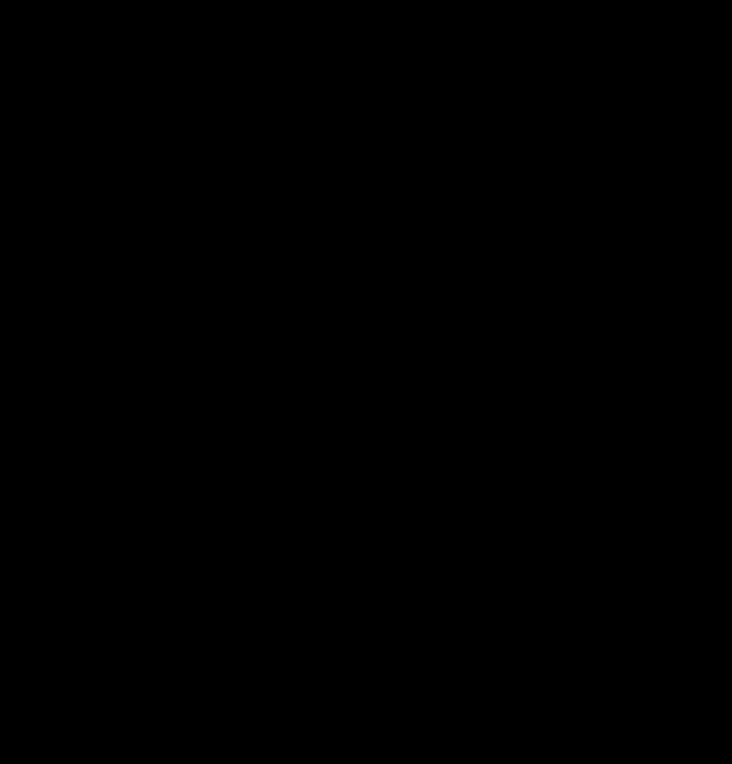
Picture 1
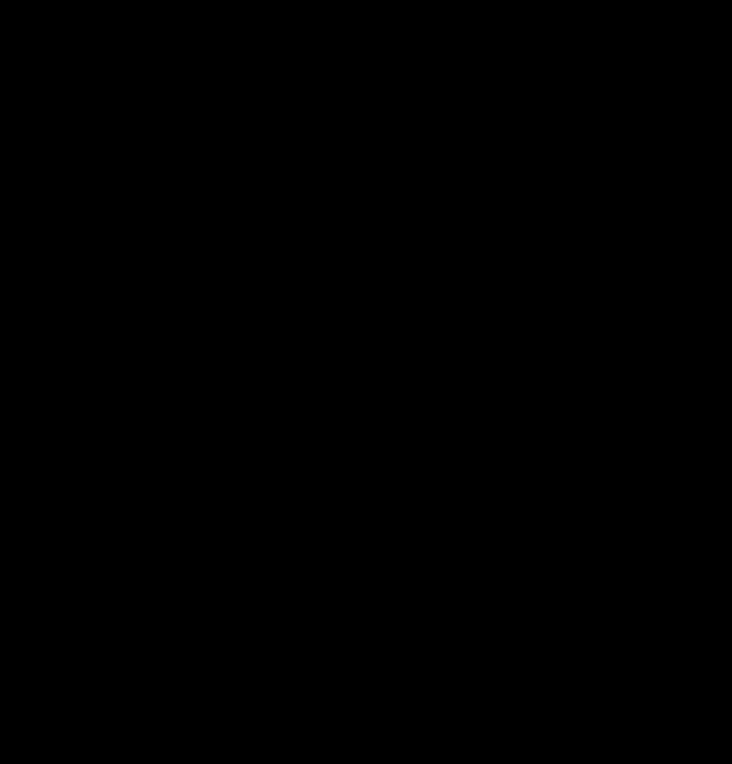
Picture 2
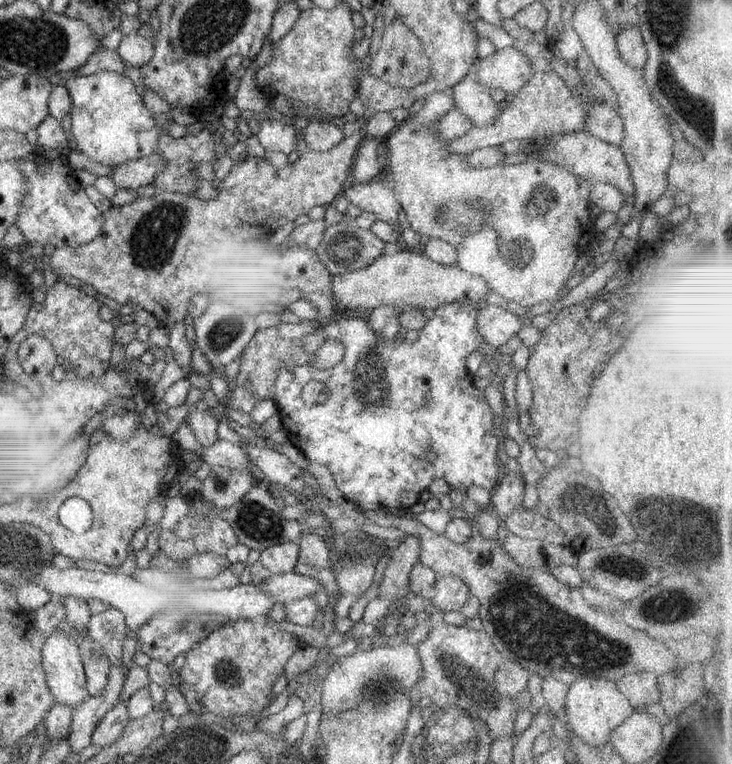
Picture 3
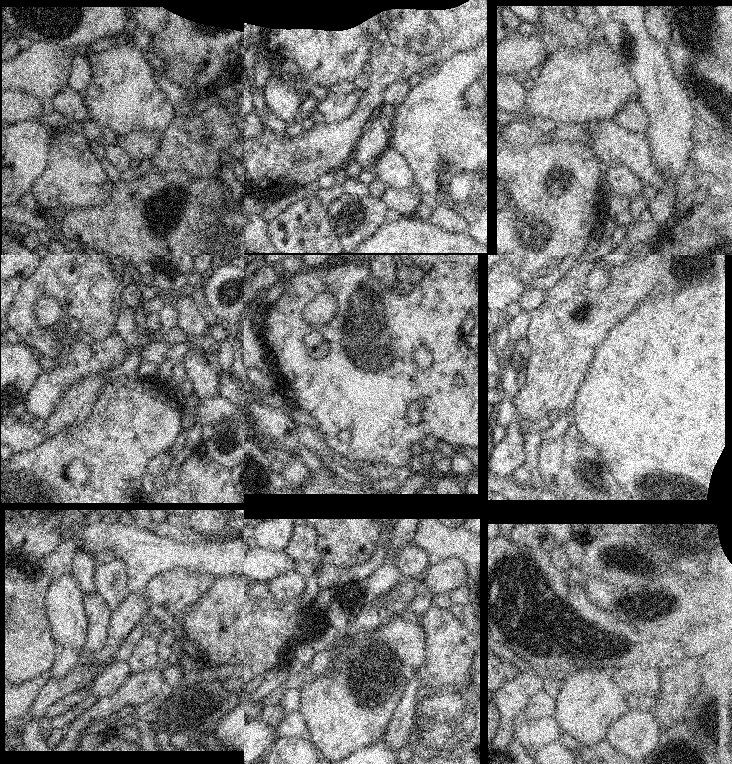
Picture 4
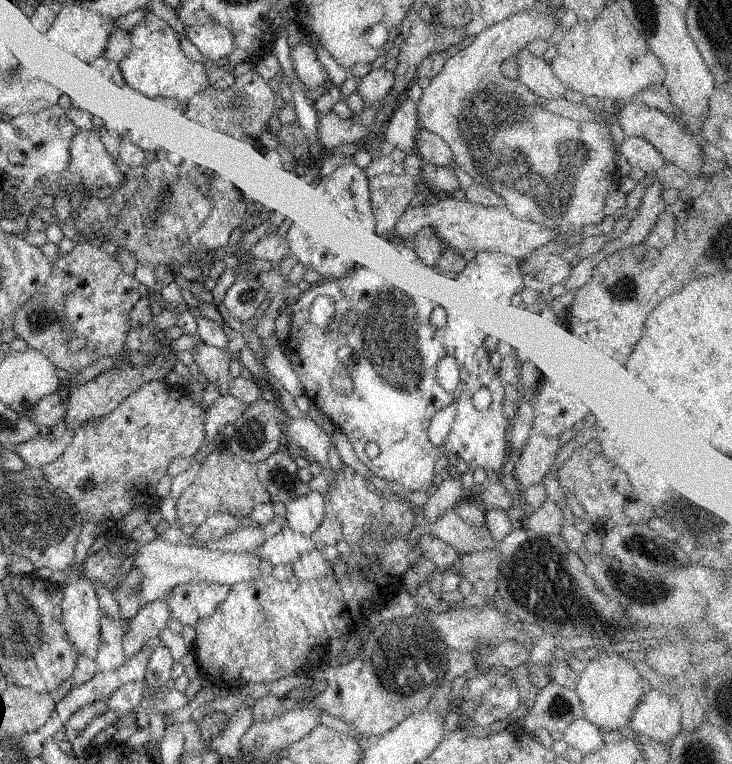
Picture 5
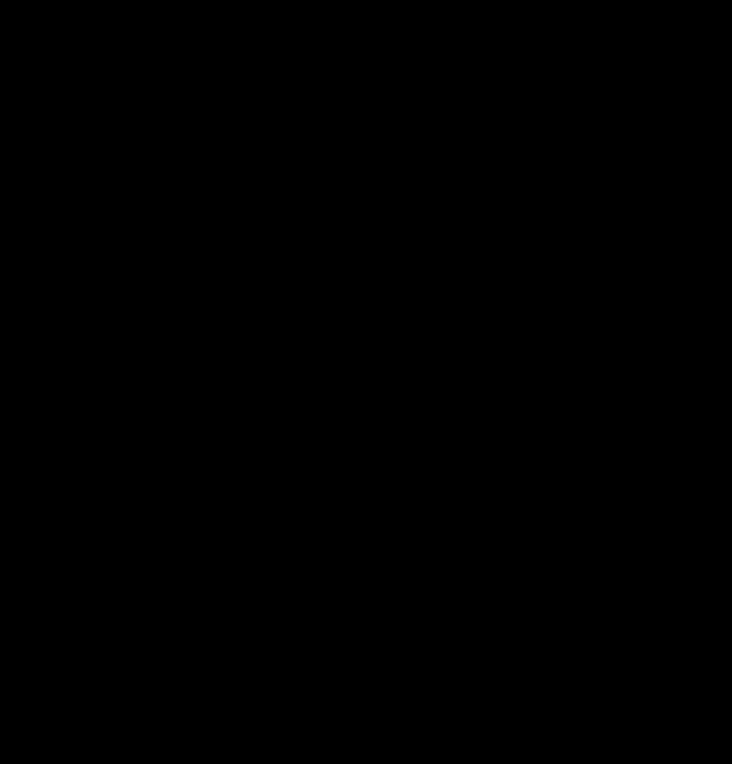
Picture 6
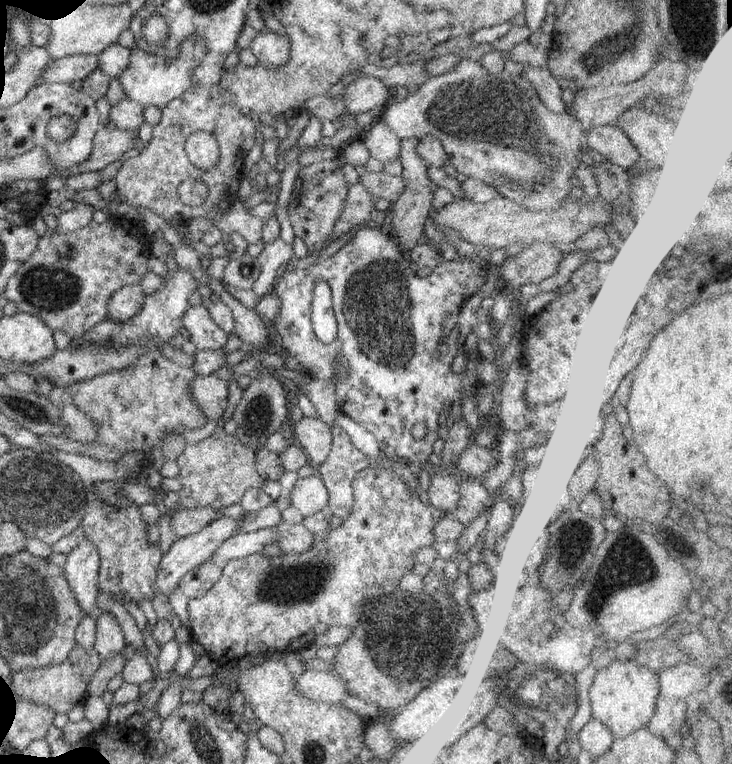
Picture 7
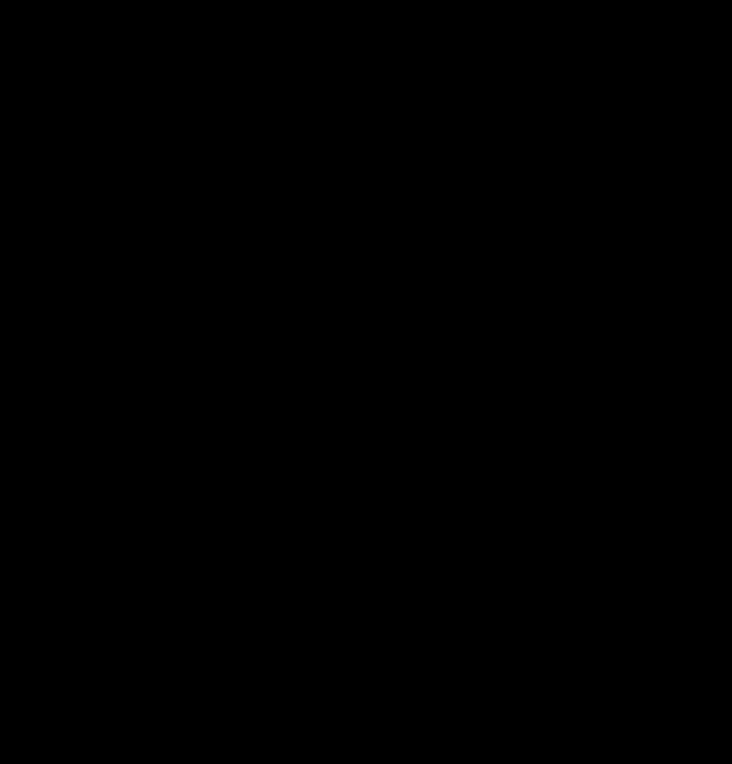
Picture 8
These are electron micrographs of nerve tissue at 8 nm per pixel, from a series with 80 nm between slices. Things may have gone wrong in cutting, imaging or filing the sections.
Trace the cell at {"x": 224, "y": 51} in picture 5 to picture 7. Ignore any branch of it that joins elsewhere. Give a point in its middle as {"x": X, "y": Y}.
{"x": 151, "y": 80}

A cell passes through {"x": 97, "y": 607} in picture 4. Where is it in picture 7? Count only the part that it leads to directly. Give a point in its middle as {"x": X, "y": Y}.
{"x": 109, "y": 641}

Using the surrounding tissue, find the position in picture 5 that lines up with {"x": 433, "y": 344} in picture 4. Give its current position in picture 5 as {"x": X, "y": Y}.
{"x": 457, "y": 359}

